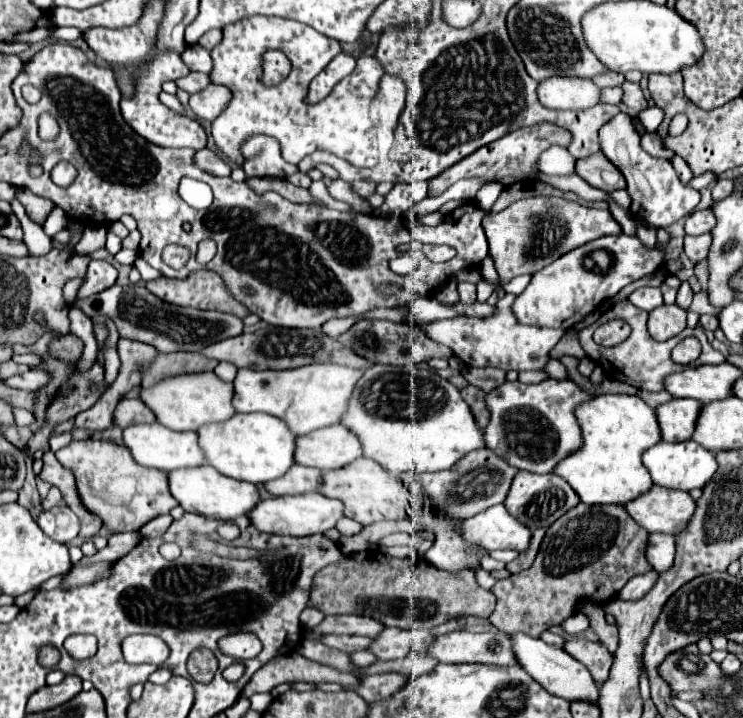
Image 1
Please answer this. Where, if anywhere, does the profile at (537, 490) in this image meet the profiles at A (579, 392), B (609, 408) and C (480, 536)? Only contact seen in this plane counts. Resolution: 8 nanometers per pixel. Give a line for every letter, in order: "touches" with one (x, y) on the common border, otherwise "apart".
A: touches (535, 472)
B: touches (569, 485)
C: touches (516, 518)

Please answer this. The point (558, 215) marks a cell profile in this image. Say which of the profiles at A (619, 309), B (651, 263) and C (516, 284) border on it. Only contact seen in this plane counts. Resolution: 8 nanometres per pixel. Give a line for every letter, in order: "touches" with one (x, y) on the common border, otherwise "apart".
A: apart
B: touches (575, 247)
C: touches (517, 276)

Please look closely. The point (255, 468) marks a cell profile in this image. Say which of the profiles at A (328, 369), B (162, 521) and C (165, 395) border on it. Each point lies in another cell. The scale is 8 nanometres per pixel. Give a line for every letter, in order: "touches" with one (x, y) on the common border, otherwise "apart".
A: touches (273, 416)
B: apart
C: touches (216, 422)

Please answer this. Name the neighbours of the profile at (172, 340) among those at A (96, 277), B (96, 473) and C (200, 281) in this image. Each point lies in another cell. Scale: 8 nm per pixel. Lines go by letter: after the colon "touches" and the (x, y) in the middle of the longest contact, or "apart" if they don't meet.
A: touches (96, 292)
B: apart
C: touches (190, 306)

